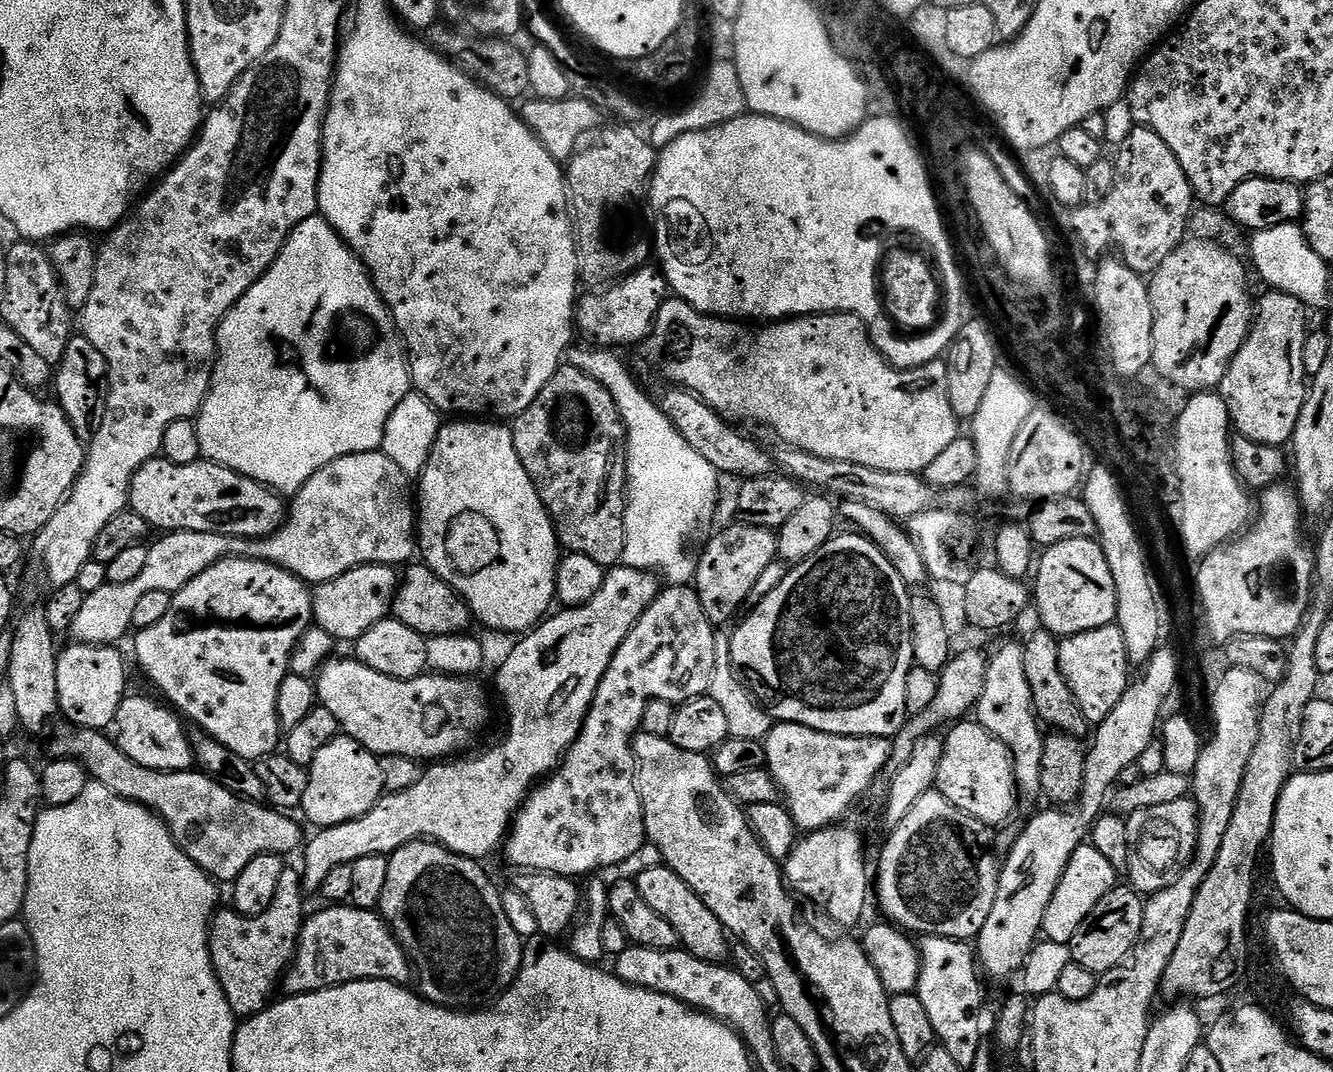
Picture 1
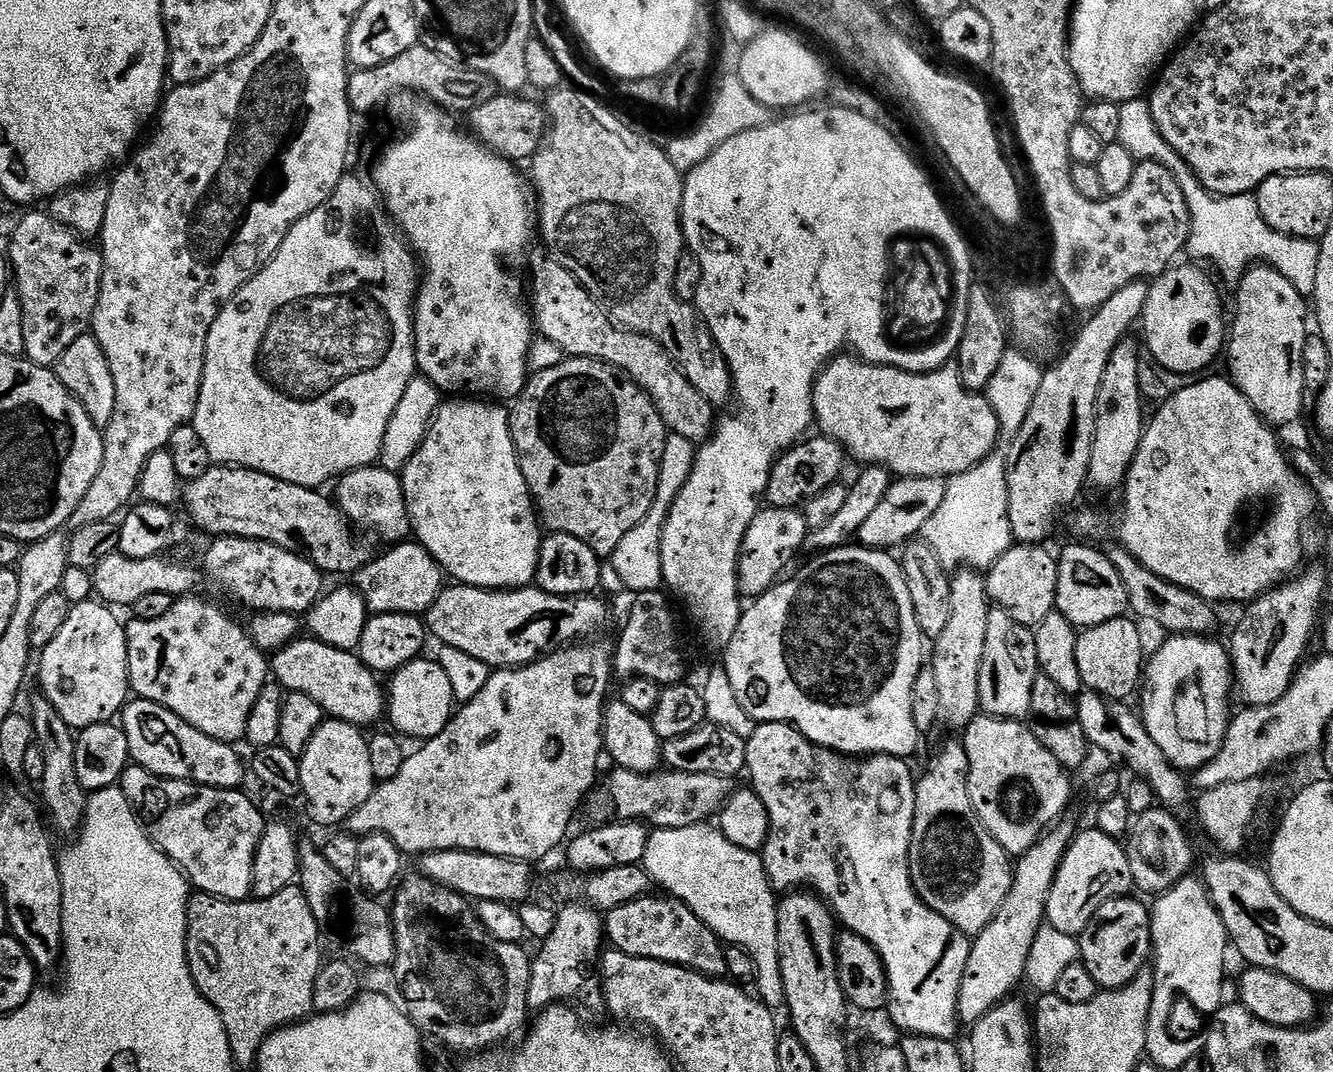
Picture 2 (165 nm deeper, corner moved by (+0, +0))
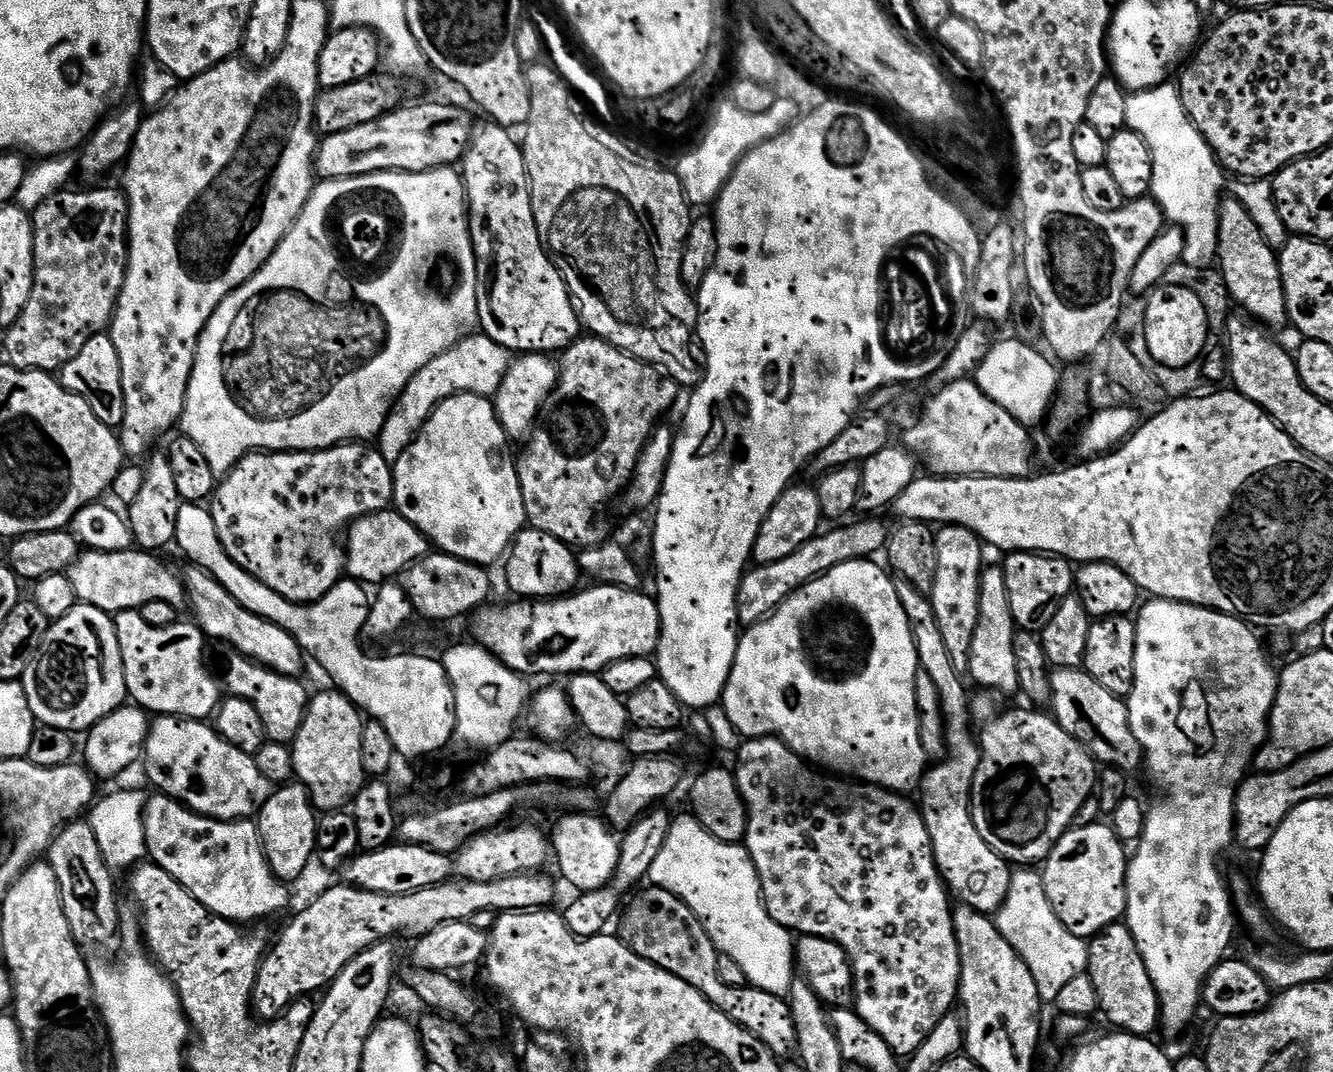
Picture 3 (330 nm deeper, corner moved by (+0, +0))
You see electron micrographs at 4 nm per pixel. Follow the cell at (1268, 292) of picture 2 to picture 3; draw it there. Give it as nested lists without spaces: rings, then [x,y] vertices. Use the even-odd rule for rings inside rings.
[[[1221,199],[1216,254],[1218,269],[1224,276],[1231,303],[1236,306],[1241,304],[1245,308],[1243,311],[1253,321],[1269,329],[1285,327],[1288,324],[1288,311],[1282,290],[1280,258],[1277,249],[1269,246],[1262,230],[1258,230],[1258,222],[1250,218],[1246,206],[1242,206],[1242,202],[1238,199]]]

